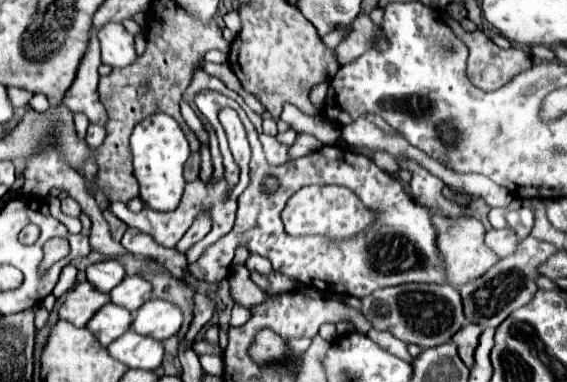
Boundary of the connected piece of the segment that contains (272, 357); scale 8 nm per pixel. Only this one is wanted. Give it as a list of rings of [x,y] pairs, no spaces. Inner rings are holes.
[[[269,329],[261,331],[251,345],[251,355],[257,363],[281,361],[285,359],[285,343],[275,333],[269,333]]]

